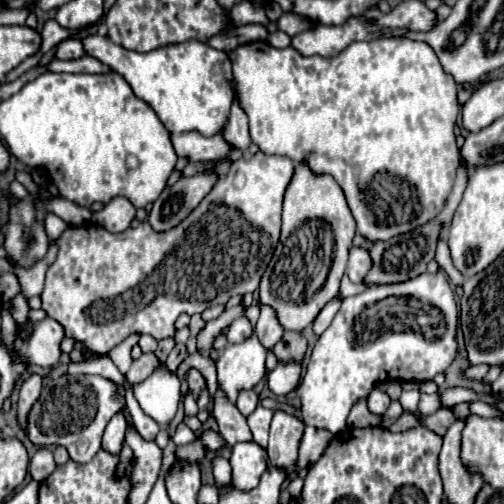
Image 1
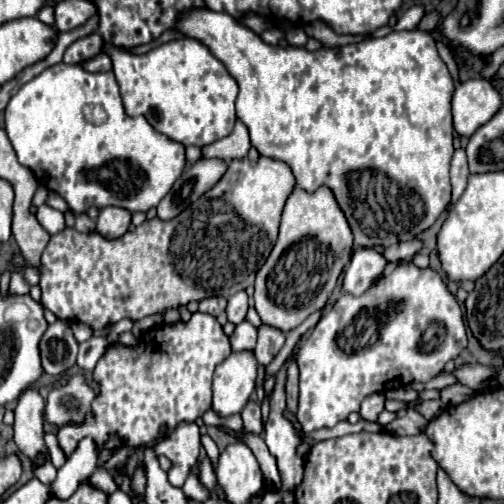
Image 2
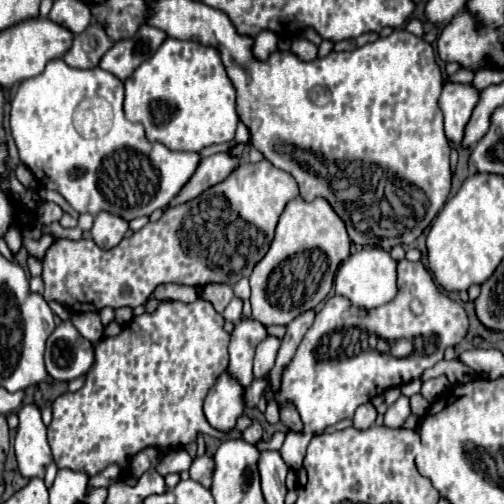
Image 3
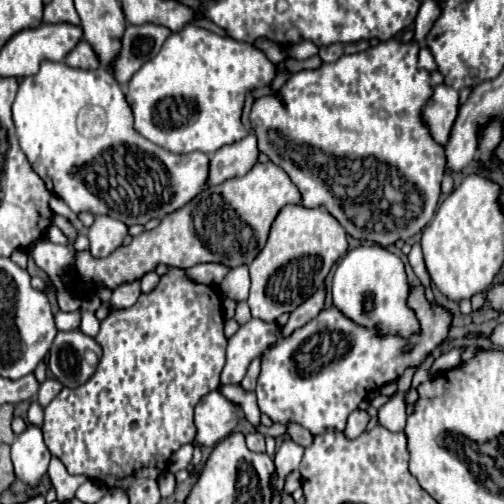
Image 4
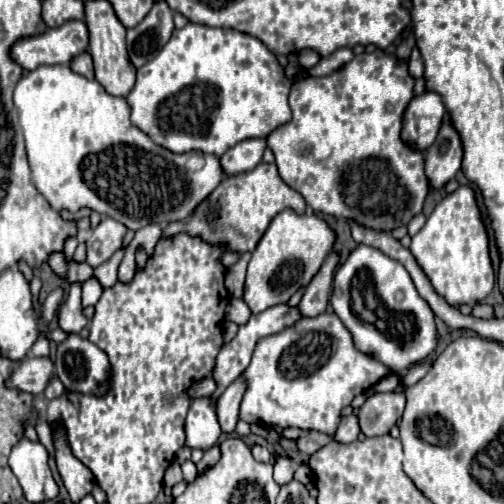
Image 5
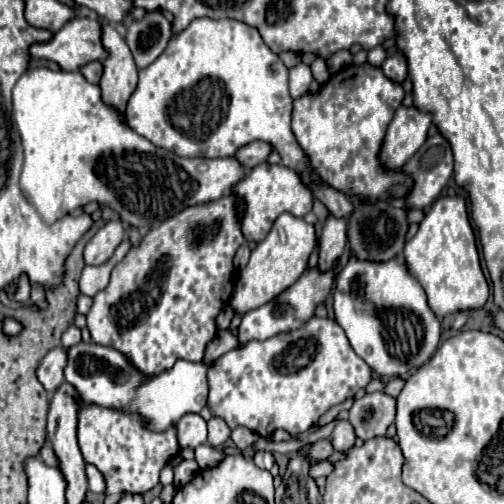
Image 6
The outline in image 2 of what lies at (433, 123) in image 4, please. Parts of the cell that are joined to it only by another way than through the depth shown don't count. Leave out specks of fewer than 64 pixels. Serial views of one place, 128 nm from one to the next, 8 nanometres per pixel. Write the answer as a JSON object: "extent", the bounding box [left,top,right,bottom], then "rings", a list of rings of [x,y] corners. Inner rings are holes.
{"extent":[452,80,502,138],"rings":[[[466,80],[452,94],[452,124],[460,136],[470,138],[502,106],[498,90],[488,80]]]}

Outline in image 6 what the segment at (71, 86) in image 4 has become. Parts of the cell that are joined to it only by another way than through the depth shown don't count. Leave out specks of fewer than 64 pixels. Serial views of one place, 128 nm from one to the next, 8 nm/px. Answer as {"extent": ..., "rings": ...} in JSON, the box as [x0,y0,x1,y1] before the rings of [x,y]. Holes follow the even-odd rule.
{"extent":[12,66,246,230],"rings":[[[48,66],[26,70],[12,90],[12,108],[24,148],[20,190],[48,224],[54,224],[62,216],[96,200],[102,206],[114,208],[130,226],[146,230],[152,222],[166,220],[188,206],[218,200],[246,174],[236,158],[180,158],[164,148],[156,148],[144,136],[132,132],[122,114],[102,102],[100,88],[90,84],[80,72],[50,70]]]}

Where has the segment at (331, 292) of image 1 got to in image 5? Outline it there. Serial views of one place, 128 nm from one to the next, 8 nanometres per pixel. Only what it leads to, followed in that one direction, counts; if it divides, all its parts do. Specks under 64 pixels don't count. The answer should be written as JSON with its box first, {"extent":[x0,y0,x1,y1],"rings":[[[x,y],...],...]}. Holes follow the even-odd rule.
{"extent":[242,208,336,314],"rings":[[[290,208],[282,210],[270,222],[268,230],[264,232],[256,250],[252,252],[252,258],[248,262],[242,300],[248,304],[248,308],[254,314],[258,314],[270,306],[288,302],[290,296],[300,286],[306,286],[312,280],[312,276],[322,266],[328,252],[334,248],[334,242],[336,242],[334,230],[316,214],[310,214],[310,212],[296,214]]]}

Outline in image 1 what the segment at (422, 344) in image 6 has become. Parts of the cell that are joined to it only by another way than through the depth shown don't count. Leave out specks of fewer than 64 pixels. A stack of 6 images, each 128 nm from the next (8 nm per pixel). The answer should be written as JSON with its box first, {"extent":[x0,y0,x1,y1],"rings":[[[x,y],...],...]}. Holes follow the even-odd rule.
{"extent":[348,248,372,284],"rings":[[[350,248],[350,260],[348,260],[348,278],[350,278],[350,282],[354,282],[354,284],[362,282],[370,268],[372,268],[370,252],[364,250],[364,248]]]}

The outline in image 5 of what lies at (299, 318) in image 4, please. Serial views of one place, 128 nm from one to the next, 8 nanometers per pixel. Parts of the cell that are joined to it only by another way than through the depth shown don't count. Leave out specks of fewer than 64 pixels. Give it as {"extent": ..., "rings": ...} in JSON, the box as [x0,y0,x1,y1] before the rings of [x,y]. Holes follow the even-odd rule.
{"extent":[300,250,340,316],"rings":[[[332,250],[324,264],[320,266],[320,270],[316,272],[316,276],[310,280],[302,300],[300,300],[300,312],[302,316],[318,316],[326,310],[328,306],[328,292],[330,292],[330,284],[332,284],[332,276],[334,276],[334,268],[340,260],[340,254],[336,250]]]}

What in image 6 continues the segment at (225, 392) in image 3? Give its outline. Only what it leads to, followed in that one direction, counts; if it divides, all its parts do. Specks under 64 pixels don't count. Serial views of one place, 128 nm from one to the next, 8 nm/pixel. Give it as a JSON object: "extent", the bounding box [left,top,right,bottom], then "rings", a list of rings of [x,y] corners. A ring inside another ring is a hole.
{"extent":[176,414,208,450],"rings":[[[188,414],[188,416],[180,418],[178,424],[176,424],[176,430],[178,430],[180,450],[200,446],[200,444],[206,442],[206,436],[208,436],[206,422],[198,414]]]}

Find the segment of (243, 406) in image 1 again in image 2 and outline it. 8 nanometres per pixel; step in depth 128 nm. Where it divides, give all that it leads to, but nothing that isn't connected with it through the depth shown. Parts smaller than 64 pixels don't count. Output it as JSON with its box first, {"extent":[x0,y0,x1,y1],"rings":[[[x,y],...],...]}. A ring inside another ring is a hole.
{"extent":[242,402,262,434],"rings":[[[248,402],[242,410],[242,420],[244,420],[244,430],[250,434],[262,434],[262,416],[260,416],[260,406],[256,402]]]}

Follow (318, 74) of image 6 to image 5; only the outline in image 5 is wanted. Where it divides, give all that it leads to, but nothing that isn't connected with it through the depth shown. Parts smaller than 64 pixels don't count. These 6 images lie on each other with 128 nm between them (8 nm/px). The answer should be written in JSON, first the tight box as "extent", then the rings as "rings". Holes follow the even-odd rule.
{"extent":[298,50,320,70],"rings":[[[304,50],[304,52],[298,54],[298,64],[300,64],[302,68],[306,68],[306,70],[312,68],[312,66],[316,66],[318,60],[320,60],[320,56],[318,56],[316,52],[312,52],[312,50]]]}

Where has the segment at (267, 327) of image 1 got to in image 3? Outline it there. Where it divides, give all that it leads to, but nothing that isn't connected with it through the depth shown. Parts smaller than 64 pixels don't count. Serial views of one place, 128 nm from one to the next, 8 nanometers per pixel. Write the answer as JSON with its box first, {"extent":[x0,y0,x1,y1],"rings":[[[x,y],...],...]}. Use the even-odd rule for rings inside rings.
{"extent":[254,336,280,380],"rings":[[[268,336],[264,342],[258,344],[256,356],[254,356],[254,378],[256,380],[264,378],[274,368],[278,348],[280,348],[280,340],[274,336]]]}

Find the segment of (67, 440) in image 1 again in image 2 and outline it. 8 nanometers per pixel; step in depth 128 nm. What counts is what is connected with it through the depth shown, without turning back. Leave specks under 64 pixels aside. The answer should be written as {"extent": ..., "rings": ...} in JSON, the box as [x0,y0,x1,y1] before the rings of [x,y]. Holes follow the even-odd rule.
{"extent":[46,376,98,500],"rings":[[[72,376],[64,386],[52,388],[46,402],[46,420],[52,426],[84,422],[84,414],[90,410],[92,396],[96,396],[96,392],[84,382],[84,378]],[[84,438],[76,452],[68,458],[68,462],[58,470],[56,480],[50,484],[52,496],[66,500],[76,492],[76,488],[88,480],[98,464],[98,454],[96,454],[96,444],[90,438]]]}

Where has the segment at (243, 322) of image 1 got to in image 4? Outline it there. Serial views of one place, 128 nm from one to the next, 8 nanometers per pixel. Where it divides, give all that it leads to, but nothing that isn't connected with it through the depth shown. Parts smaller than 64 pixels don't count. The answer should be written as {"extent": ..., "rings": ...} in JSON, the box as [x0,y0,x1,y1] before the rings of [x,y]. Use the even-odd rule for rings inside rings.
{"extent":[222,318,282,384],"rings":[[[252,318],[228,340],[226,366],[222,370],[222,384],[240,384],[250,362],[264,354],[272,344],[282,338],[282,328],[276,322]]]}

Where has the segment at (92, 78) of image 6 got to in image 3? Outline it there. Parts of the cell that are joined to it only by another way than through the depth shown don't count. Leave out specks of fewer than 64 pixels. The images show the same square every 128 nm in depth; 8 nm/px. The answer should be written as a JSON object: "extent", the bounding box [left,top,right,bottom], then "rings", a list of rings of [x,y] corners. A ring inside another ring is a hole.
{"extent":[62,22,112,68],"rings":[[[92,22],[82,34],[74,36],[74,44],[62,60],[72,68],[96,68],[110,46],[112,40],[96,22]]]}

